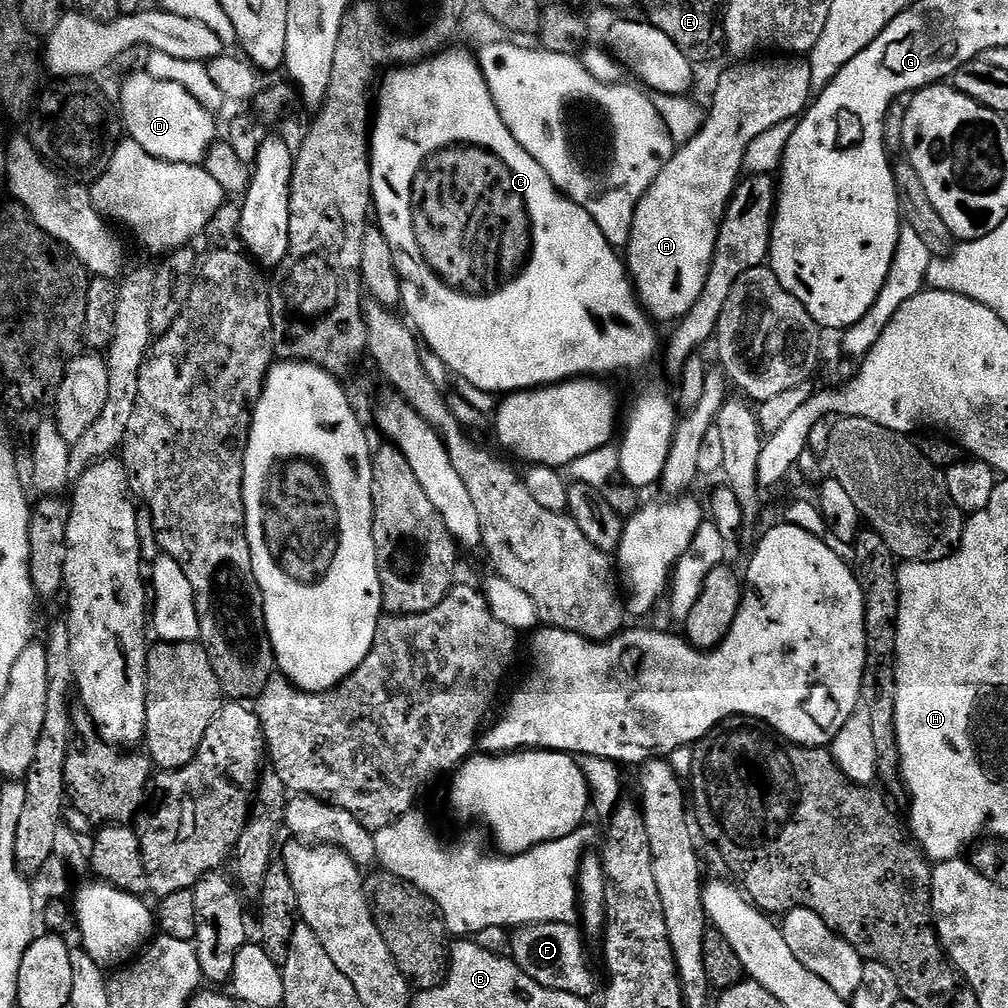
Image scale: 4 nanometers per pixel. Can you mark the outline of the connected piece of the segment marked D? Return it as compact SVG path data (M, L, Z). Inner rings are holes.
M147 72L127 77L121 85L121 110L127 135L152 157L169 161L172 164L200 164L208 148L215 143L215 115L203 108L202 102L194 97L184 86L174 81L161 81Z

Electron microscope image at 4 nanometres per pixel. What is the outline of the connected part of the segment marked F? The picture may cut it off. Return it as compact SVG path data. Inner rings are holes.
M542 922L524 924L511 933L512 952L510 959L516 963L534 982L555 992L565 992L585 998L595 997L596 976L588 961L588 948L584 945L585 933L576 924Z

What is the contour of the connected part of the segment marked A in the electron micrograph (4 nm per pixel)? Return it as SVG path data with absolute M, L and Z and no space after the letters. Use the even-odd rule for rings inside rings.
M776 58L736 62L733 63L736 64L733 68L728 68L721 74L720 81L716 84L716 93L712 96L712 109L707 109L704 125L694 138L673 151L670 162L666 162L658 178L654 178L654 182L638 202L632 223L632 236L626 249L626 267L638 299L653 321L679 322L692 309L694 302L698 302L708 281L720 222L724 219L724 211L732 201L732 193L736 191L741 179L744 155L750 142L754 142L758 134L766 134L766 130L782 122L796 120L813 99L812 71L807 59L768 59Z

